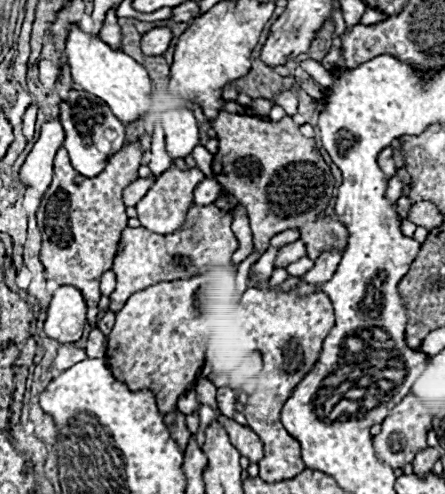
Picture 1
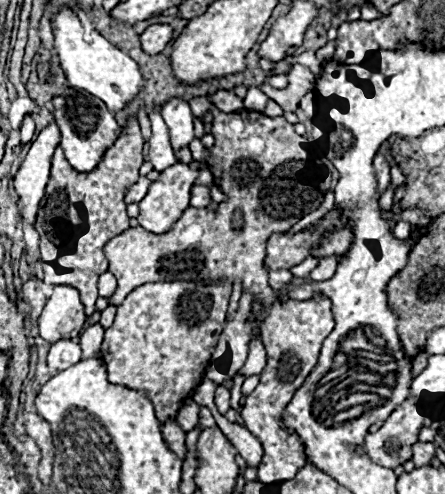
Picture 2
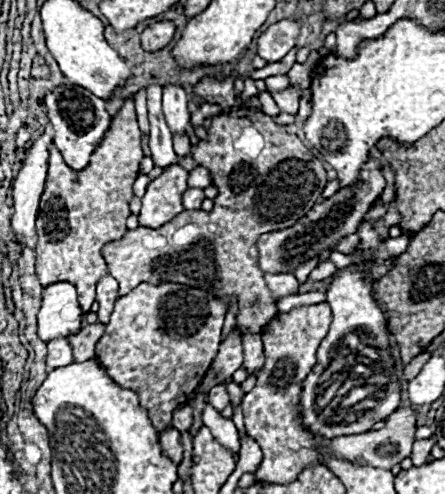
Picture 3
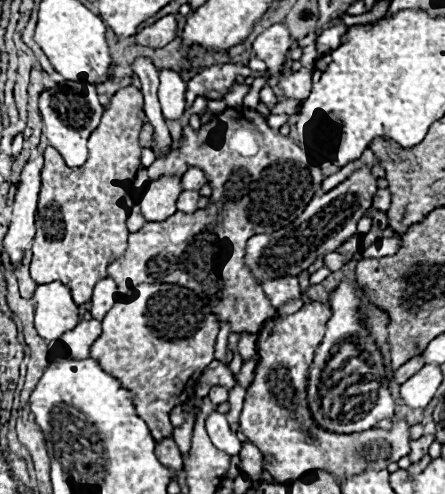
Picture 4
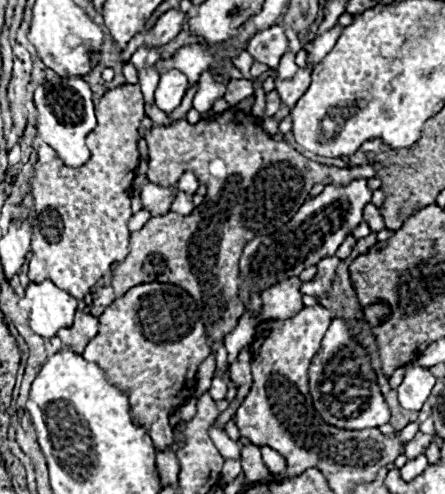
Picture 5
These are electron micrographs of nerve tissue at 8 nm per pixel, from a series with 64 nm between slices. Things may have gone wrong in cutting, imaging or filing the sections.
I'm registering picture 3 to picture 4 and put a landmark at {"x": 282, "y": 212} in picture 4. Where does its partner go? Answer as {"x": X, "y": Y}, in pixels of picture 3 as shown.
{"x": 282, "y": 212}

